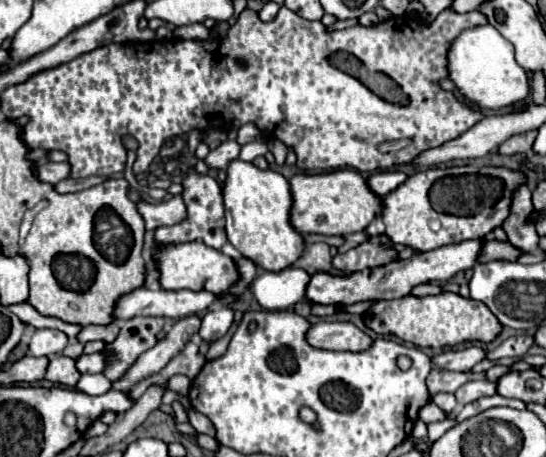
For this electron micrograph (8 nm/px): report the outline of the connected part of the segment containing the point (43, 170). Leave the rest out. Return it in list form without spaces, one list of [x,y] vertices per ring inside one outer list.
[[[37,149],[35,151],[35,159],[37,159],[37,165],[39,165],[39,179],[41,181],[47,181],[47,183],[59,183],[63,179],[69,177],[71,173],[71,165],[65,161],[65,163],[53,163],[47,159],[49,151],[47,149]]]

